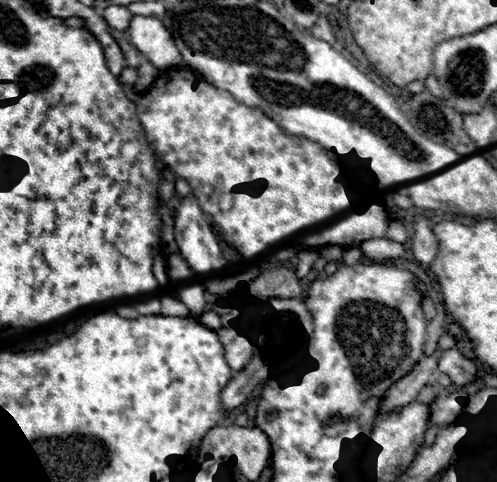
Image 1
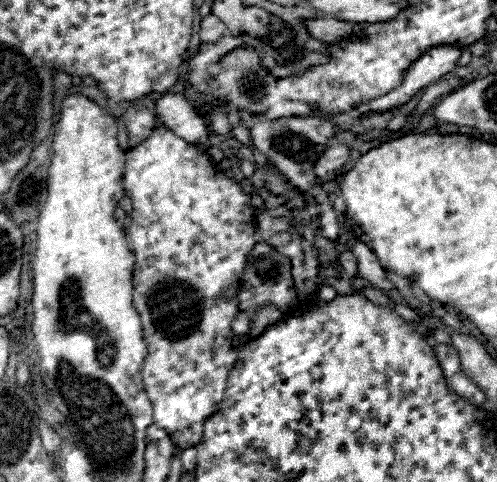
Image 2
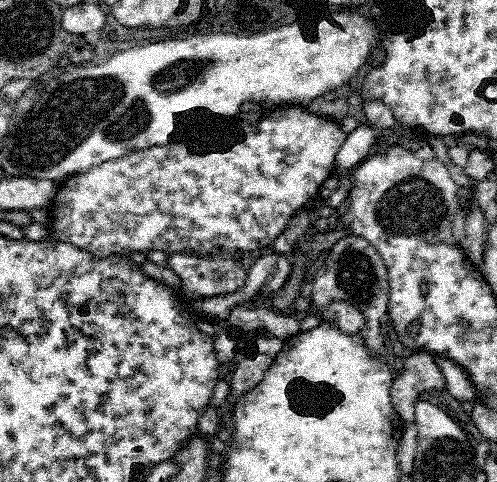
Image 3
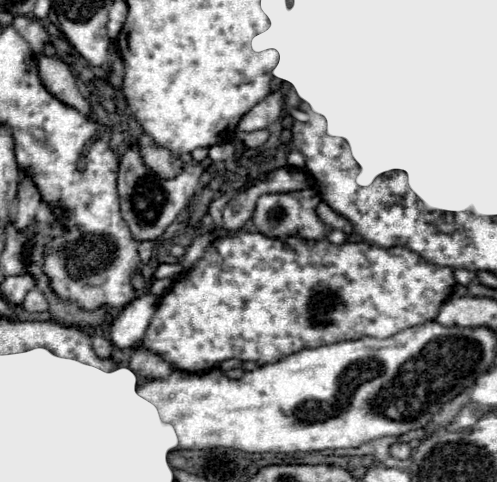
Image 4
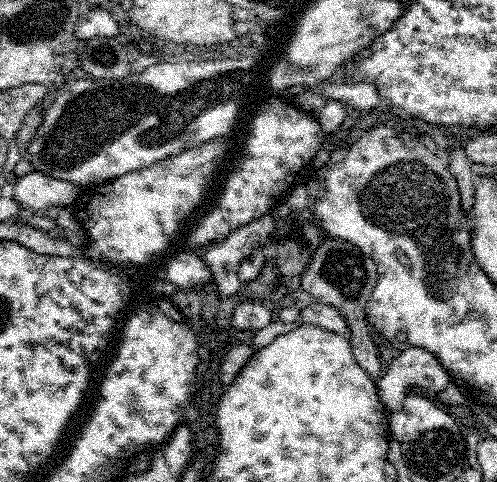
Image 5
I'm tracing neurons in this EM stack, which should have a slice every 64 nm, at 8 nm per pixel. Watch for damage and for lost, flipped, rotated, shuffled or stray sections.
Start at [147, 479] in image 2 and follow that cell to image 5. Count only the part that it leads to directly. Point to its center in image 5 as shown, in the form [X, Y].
[36, 191]

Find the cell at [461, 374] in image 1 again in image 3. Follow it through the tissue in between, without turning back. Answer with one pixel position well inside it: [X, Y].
[480, 165]

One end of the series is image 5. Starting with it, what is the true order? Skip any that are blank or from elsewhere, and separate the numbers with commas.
5, 1, 3, 4, 2

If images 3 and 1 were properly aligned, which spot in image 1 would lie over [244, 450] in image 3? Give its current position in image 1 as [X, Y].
[73, 348]

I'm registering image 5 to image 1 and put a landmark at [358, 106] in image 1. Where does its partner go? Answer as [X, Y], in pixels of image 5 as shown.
[222, 81]

